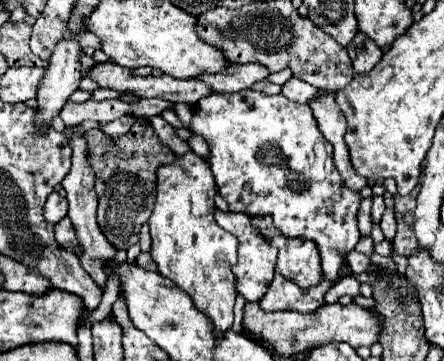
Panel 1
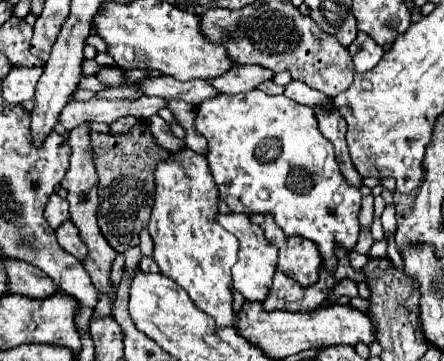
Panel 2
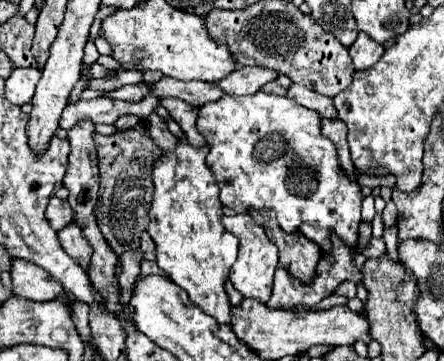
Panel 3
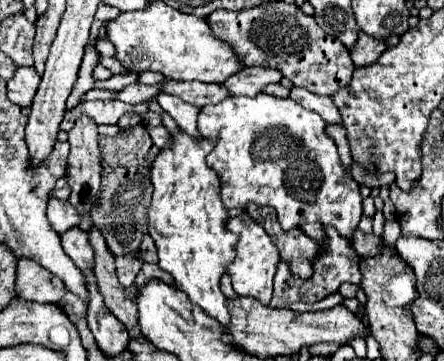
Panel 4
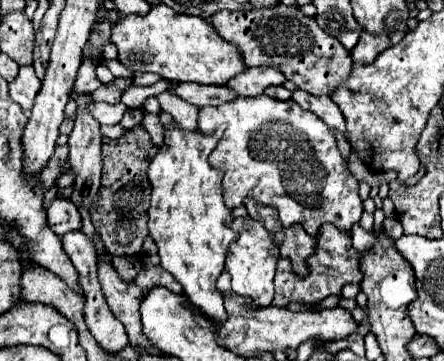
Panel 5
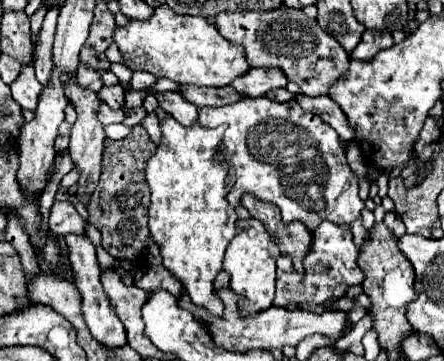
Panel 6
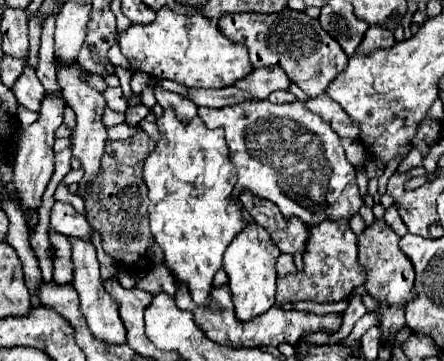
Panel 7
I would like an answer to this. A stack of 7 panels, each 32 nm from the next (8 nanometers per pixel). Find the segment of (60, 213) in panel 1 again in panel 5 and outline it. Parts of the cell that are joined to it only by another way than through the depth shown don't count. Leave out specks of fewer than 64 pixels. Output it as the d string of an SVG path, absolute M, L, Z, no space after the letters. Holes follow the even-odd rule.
M54 200L48 208L48 226L58 234L64 236L68 232L82 228L82 218L78 208L70 200Z

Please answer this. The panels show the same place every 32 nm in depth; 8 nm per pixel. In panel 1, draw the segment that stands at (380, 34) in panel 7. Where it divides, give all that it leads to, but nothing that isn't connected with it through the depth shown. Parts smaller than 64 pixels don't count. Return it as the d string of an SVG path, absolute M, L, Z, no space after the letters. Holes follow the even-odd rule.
M362 32L356 34L356 38L352 40L352 44L346 46L346 50L348 50L354 70L358 74L368 72L382 58L382 50L376 44L372 44L372 40L368 40L368 36L364 36Z

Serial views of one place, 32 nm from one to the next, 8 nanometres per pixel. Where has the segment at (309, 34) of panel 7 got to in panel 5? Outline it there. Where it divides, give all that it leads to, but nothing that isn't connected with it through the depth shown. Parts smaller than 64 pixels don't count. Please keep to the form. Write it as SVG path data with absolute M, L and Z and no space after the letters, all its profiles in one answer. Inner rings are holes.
M278 4L276 8L262 8L262 10L252 10L252 12L218 12L212 16L212 26L218 30L218 34L228 40L230 44L236 44L240 48L244 60L248 66L274 66L284 72L288 80L292 80L300 90L312 94L312 96L322 96L330 94L340 80L348 78L348 72L352 68L352 58L350 52L332 36L328 36L314 18L308 18L302 14L300 8L294 6L284 6Z

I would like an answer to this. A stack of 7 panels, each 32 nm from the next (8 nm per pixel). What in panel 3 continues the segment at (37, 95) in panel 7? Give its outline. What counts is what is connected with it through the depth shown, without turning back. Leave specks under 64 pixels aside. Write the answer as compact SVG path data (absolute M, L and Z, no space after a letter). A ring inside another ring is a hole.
M14 68L12 76L6 80L6 98L16 104L28 104L34 96L34 88L40 80L38 68Z

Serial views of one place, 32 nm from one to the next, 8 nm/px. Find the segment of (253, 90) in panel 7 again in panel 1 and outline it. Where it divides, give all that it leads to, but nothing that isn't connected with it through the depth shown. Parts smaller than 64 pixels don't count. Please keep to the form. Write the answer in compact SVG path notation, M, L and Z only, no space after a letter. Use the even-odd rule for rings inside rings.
M230 64L224 72L218 72L218 76L200 76L200 80L204 80L214 92L234 94L252 88L252 84L266 80L268 76L268 68L260 64Z

